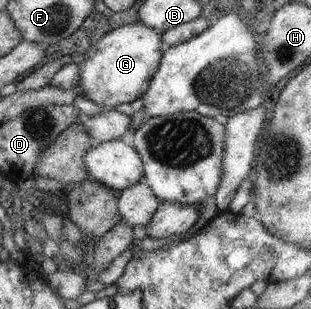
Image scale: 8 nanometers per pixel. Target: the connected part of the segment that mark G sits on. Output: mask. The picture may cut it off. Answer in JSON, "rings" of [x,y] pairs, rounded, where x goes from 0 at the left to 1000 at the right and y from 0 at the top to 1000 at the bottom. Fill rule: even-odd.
{"rings":[[[441,71],[357,97],[273,172],[257,214],[257,272],[273,317],[363,350],[395,330],[441,340],[524,181],[527,129],[505,94]]]}

